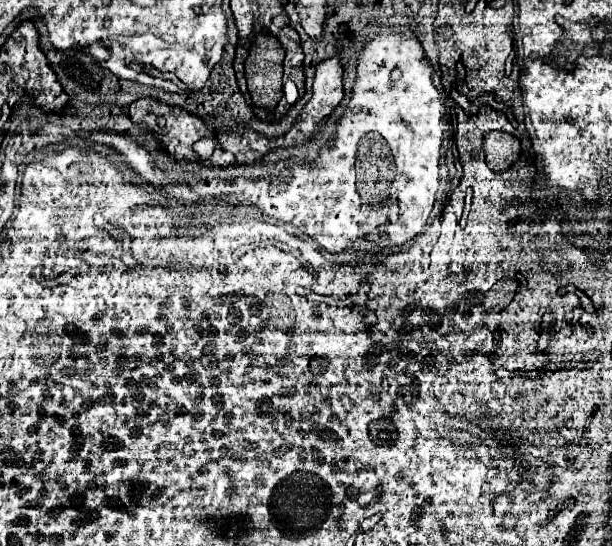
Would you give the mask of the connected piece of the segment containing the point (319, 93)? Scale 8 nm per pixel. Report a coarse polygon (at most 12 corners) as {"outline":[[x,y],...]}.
{"outline":[[339,52],[315,66],[313,96],[283,144],[317,132],[343,98]]}

